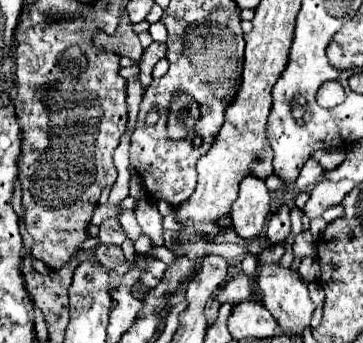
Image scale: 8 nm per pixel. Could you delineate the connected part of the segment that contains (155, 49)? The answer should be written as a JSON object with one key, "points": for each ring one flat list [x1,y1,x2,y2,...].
{"points":[[152,42,146,50,144,50,144,56,142,56,142,62,140,62,140,82,142,86,150,86,152,82,152,68,154,64,164,58,166,54,166,46,164,44,158,44,158,42]]}

